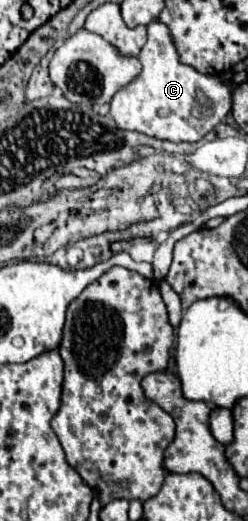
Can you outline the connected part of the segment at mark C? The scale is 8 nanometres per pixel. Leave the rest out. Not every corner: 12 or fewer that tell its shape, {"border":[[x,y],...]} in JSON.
{"border":[[148,24],[140,76],[116,92],[122,130],[198,142],[230,112],[220,76],[182,64]]}

